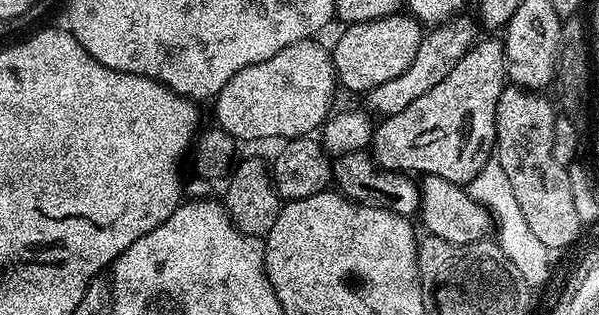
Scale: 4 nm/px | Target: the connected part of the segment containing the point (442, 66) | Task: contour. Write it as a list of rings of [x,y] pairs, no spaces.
[[[464,17],[453,19],[435,30],[425,33],[414,64],[410,64],[410,68],[406,68],[406,72],[402,72],[402,76],[394,76],[394,80],[386,80],[386,84],[378,84],[378,88],[363,95],[363,105],[375,115],[389,118],[410,108],[410,104],[414,104],[414,100],[426,96],[426,92],[430,92],[430,88],[434,88],[434,84],[442,84],[442,80],[446,80],[446,76],[450,76],[450,72],[454,72],[454,64],[458,64],[458,60],[462,60],[462,56],[466,56],[478,41],[475,24]]]

